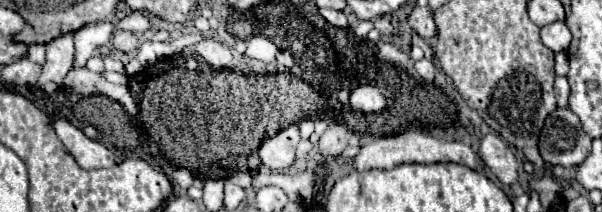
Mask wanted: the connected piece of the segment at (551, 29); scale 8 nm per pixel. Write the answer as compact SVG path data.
M552 22L540 30L540 40L552 52L564 52L570 46L570 30L564 22Z

